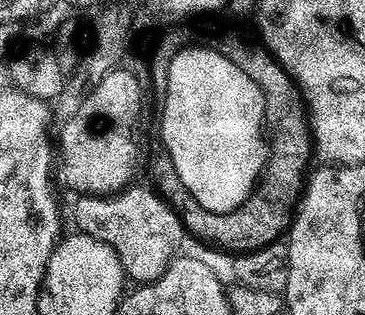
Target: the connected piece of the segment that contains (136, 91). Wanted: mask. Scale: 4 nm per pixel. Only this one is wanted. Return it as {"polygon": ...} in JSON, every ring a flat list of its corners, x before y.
{"polygon":[[117,69,111,71,109,77,114,79,114,85,124,85,122,91,112,93,112,97,116,101,108,101,108,113,100,113,106,111,106,103,98,101,98,90,106,91,105,79,99,86,93,89,84,99,82,109,78,109,78,113,72,119,67,120,63,124,64,127,60,131,60,139,58,135,58,159,64,162,64,179,70,186,76,190,76,193,83,193,86,195,111,195,115,192,124,190,129,186,132,175,132,166,136,163,136,139,132,136,132,122,136,119,136,114,140,111,140,83,125,69]]}

